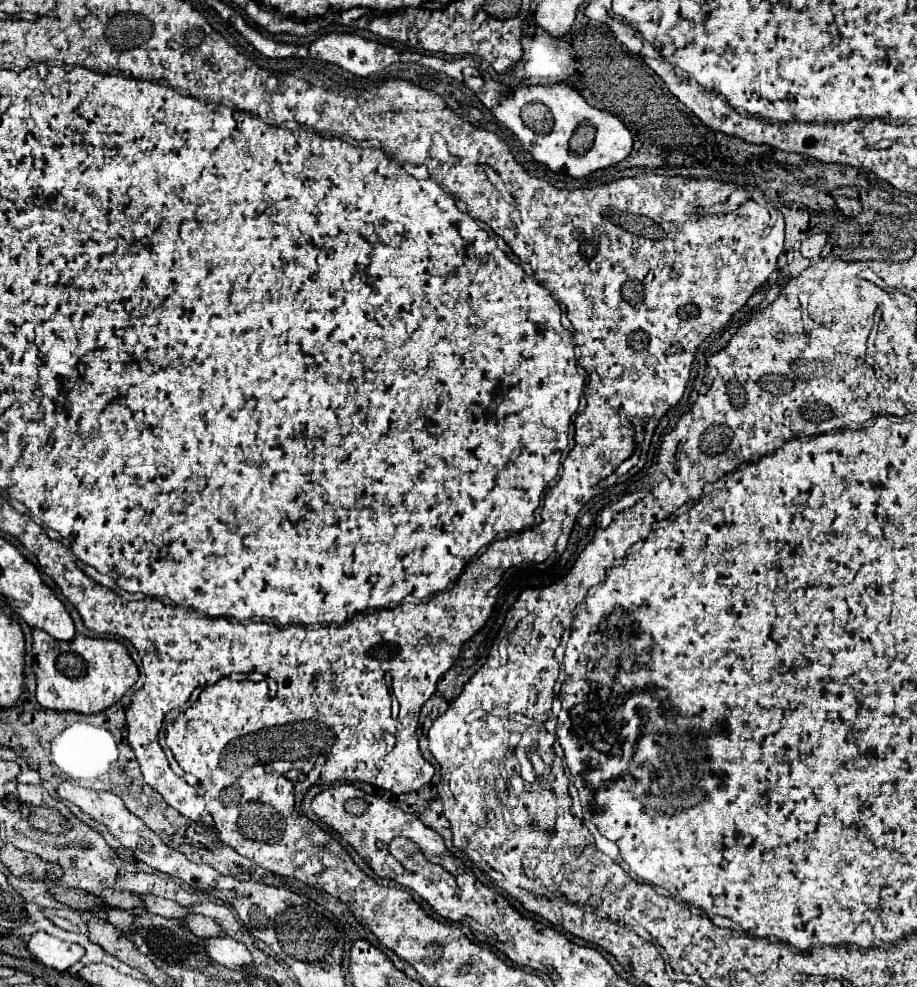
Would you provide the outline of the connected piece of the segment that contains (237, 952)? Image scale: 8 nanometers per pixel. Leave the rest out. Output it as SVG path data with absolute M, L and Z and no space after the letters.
M215 936L215 938L207 938L205 940L205 952L207 956L227 968L249 968L249 960L251 954L245 948L245 944L229 938L229 936Z

